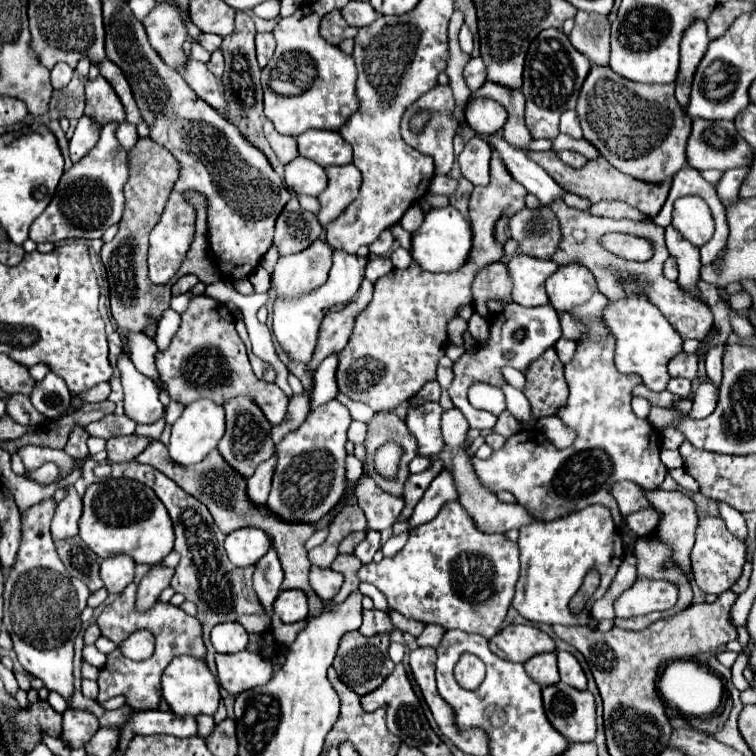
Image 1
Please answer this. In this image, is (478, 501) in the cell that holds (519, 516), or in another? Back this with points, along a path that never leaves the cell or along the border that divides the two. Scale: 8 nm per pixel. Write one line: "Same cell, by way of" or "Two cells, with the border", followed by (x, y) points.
Same cell, by way of (502, 513)

